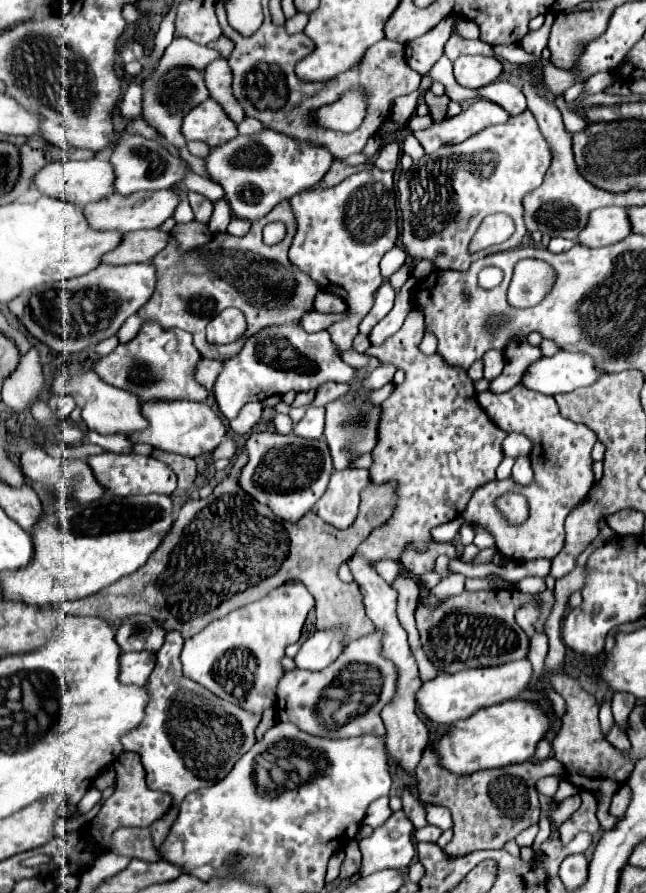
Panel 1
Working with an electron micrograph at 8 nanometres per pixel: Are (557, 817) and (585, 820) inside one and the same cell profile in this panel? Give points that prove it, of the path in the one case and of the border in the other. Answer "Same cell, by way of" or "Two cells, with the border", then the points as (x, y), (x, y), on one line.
Two cells, with the border (558, 828), (562, 824), (565, 824), (566, 820), (569, 820), (572, 814), (575, 814), (578, 811), (578, 808), (581, 804), (581, 798), (579, 793)

